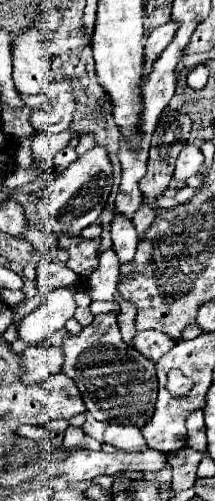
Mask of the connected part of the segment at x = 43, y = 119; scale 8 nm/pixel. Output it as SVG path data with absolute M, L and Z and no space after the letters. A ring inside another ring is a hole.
M55 83L47 89L47 101L31 111L29 123L35 131L61 133L65 131L77 109L71 83Z

